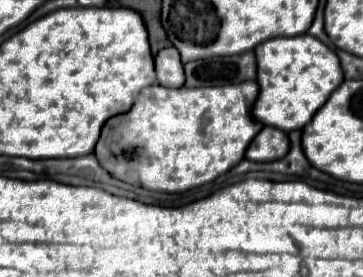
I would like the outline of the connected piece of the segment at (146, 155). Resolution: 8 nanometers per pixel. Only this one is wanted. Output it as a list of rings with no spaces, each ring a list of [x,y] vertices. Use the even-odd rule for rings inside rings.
[[[246,81],[246,83],[232,83],[232,85],[218,85],[218,86],[204,86],[196,87],[196,89],[188,89],[183,86],[180,89],[170,89],[170,87],[162,87],[162,85],[152,85],[148,89],[142,89],[140,95],[136,97],[134,101],[134,107],[128,111],[128,113],[122,113],[122,115],[116,115],[112,119],[106,121],[106,125],[102,127],[102,135],[96,143],[96,149],[94,149],[94,155],[96,159],[100,161],[102,167],[106,167],[106,171],[110,171],[116,179],[122,179],[130,185],[140,185],[144,189],[150,189],[150,191],[164,191],[164,193],[184,193],[188,189],[194,189],[194,187],[200,187],[200,185],[206,185],[210,181],[214,181],[216,177],[224,175],[226,171],[230,171],[232,167],[236,167],[242,159],[244,159],[244,153],[248,149],[248,145],[252,143],[252,139],[258,135],[258,131],[264,127],[254,115],[252,115],[252,107],[254,107],[254,101],[260,93],[260,87],[256,81]]]

